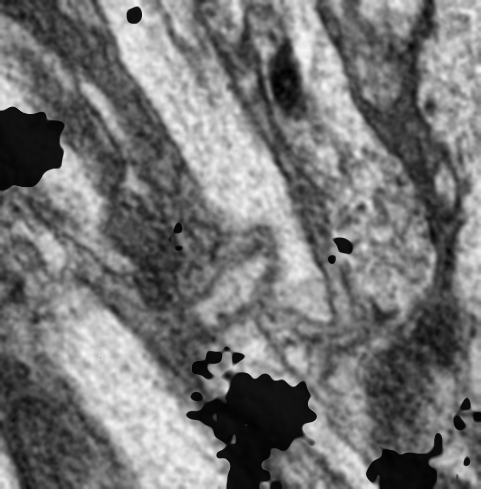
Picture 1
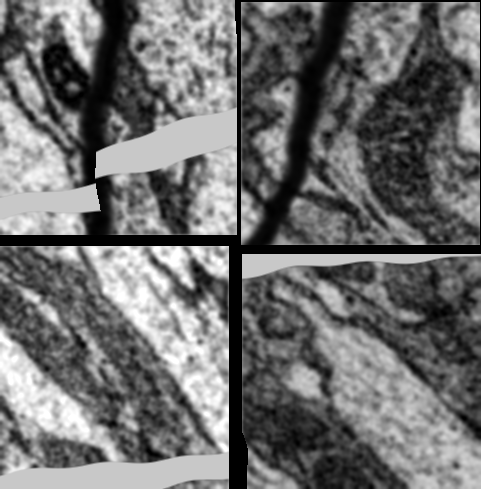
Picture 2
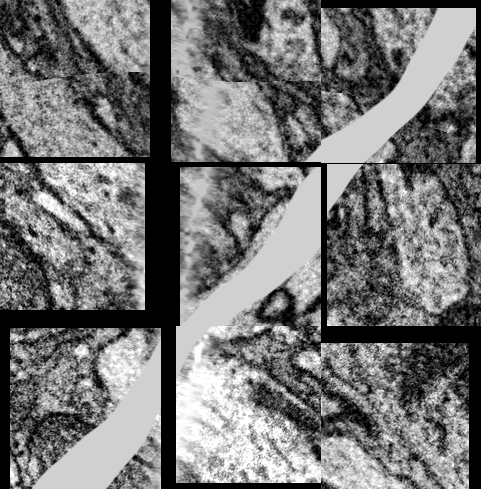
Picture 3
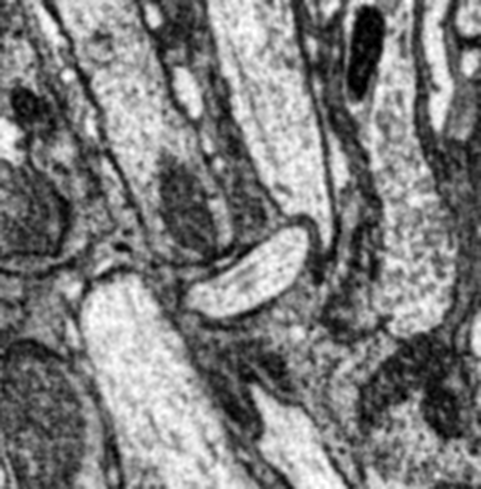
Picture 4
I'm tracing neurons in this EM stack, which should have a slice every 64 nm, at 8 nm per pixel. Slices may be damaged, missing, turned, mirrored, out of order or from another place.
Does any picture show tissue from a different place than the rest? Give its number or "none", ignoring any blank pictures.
none

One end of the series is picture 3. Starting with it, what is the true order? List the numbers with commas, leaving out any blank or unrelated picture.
3, 4, 1, 2

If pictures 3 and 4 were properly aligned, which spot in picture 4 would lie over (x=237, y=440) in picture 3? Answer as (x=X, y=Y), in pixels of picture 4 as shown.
(x=171, y=418)

